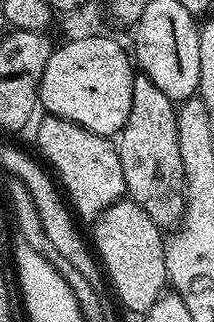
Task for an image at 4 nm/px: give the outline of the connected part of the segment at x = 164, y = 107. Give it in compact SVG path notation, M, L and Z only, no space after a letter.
M138 73L131 88L127 124L121 126L121 133L115 138L128 197L165 232L180 226L185 214L185 169L183 156L179 156L177 111L175 103L163 96L162 90L151 84L146 74Z

